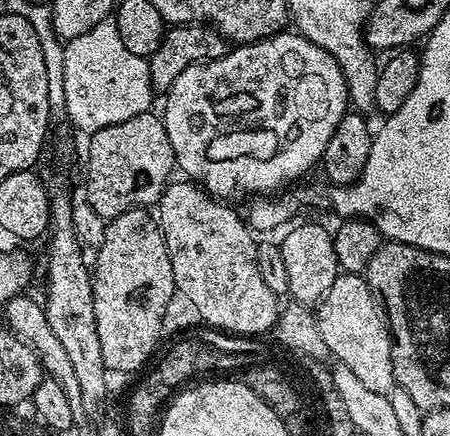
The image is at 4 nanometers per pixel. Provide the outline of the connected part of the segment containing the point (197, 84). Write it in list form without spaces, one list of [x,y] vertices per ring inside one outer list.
[[[297,32],[238,44],[223,58],[184,68],[165,91],[164,98],[164,121],[177,169],[219,200],[230,200],[233,194],[266,196],[304,177],[321,163],[324,148],[328,148],[328,140],[336,132],[336,124],[348,112],[347,88],[340,64]]]

